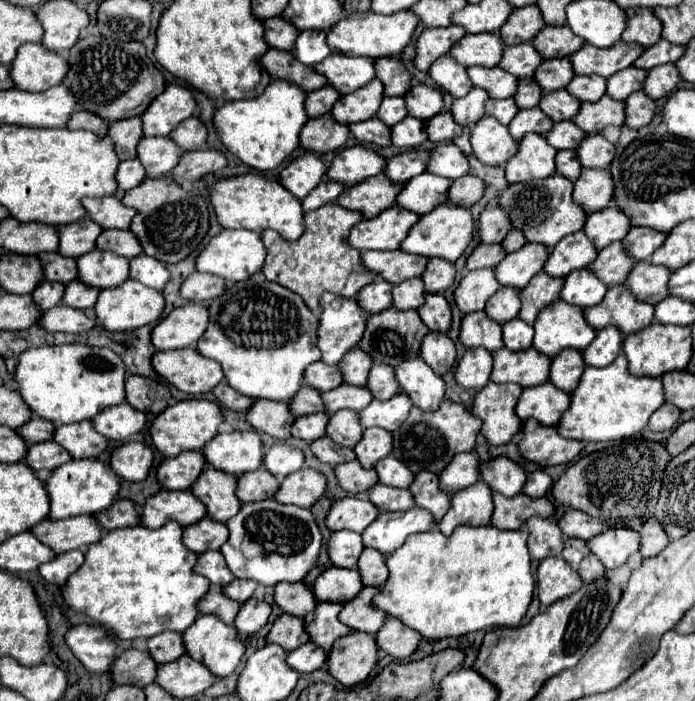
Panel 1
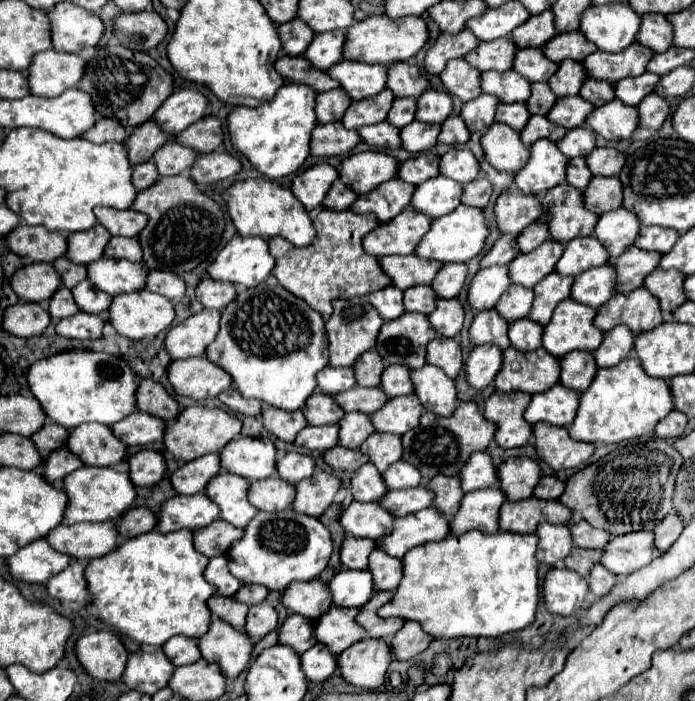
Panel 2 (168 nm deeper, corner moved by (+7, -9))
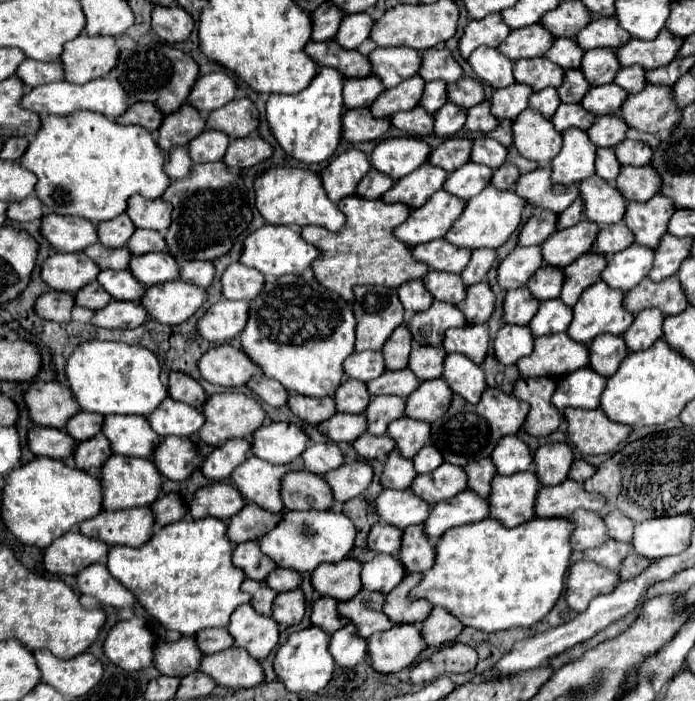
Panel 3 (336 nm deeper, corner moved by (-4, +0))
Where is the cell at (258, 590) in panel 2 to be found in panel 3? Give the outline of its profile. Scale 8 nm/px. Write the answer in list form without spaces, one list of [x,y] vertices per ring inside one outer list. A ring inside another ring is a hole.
[[[274,569],[268,577],[266,577],[266,585],[270,589],[274,589],[276,593],[282,593],[282,591],[292,591],[300,585],[300,573],[294,573],[290,569]]]

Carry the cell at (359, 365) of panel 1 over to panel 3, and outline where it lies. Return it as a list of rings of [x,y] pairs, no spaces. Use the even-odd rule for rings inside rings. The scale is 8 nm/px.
[[[400,325],[390,335],[390,339],[384,343],[382,355],[384,355],[384,365],[386,365],[388,371],[404,369],[408,365],[410,341],[412,341],[412,337],[408,337],[408,329],[404,329],[404,325]]]

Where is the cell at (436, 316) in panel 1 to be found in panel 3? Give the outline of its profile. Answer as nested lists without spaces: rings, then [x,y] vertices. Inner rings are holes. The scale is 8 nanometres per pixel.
[[[486,281],[470,285],[466,289],[464,301],[458,303],[458,309],[464,313],[468,323],[486,323],[494,311],[494,295],[490,291],[490,285]]]

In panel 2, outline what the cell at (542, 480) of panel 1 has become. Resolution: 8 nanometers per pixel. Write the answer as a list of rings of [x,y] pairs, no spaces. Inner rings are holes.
[[[545,476],[539,486],[535,488],[535,496],[537,498],[545,498],[545,500],[551,500],[551,498],[559,498],[565,490],[565,482],[559,480],[557,476]]]

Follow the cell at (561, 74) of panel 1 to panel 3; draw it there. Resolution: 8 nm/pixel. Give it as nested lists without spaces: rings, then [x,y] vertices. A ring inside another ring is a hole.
[[[590,49],[584,51],[580,71],[584,73],[590,87],[606,85],[616,75],[616,69],[620,69],[614,49]]]

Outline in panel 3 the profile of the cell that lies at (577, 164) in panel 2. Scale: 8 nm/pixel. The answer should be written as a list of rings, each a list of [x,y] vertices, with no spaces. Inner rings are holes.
[[[608,147],[598,149],[596,151],[596,175],[606,181],[614,181],[618,173],[620,173],[620,163],[616,161],[614,151]]]

